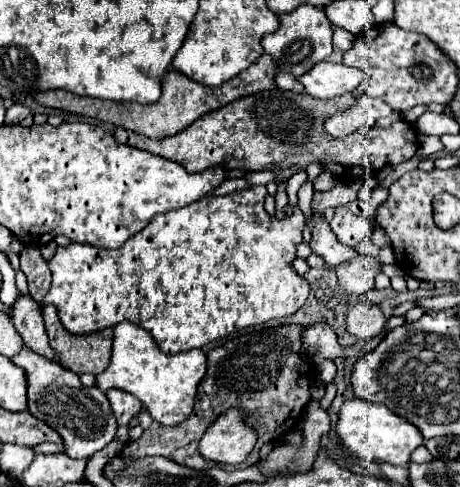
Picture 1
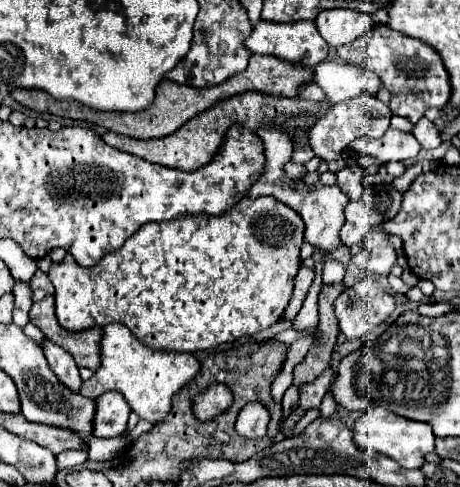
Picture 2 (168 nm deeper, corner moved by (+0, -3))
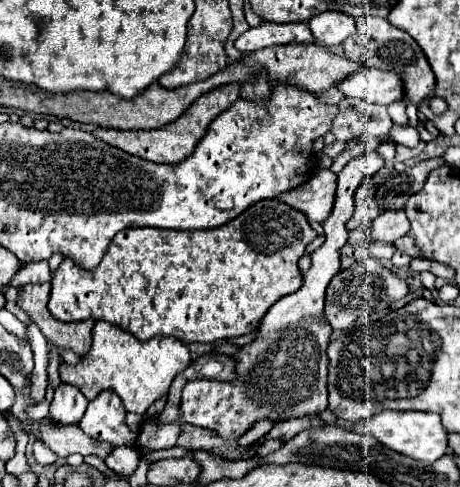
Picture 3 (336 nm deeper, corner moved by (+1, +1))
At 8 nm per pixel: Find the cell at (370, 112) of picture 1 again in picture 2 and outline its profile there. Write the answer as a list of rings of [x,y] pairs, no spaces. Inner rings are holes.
[[[356,97],[344,103],[336,103],[324,117],[318,119],[314,129],[308,133],[310,145],[318,157],[324,161],[334,161],[336,155],[340,155],[355,139],[364,135],[382,137],[390,127],[390,117],[392,111],[378,97]]]

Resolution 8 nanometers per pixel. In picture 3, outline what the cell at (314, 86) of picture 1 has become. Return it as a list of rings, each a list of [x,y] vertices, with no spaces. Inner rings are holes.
[[[361,67],[353,77],[337,81],[335,87],[345,93],[345,97],[361,97],[369,103],[389,105],[403,99],[401,79],[393,71],[381,71],[375,67]]]

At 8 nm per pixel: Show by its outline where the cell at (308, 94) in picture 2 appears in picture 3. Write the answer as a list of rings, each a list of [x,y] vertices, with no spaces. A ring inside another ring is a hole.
[[[331,87],[331,89],[327,89],[325,93],[319,93],[317,99],[323,101],[323,103],[329,103],[329,105],[337,105],[337,103],[343,99],[343,93],[341,93],[337,87]]]

